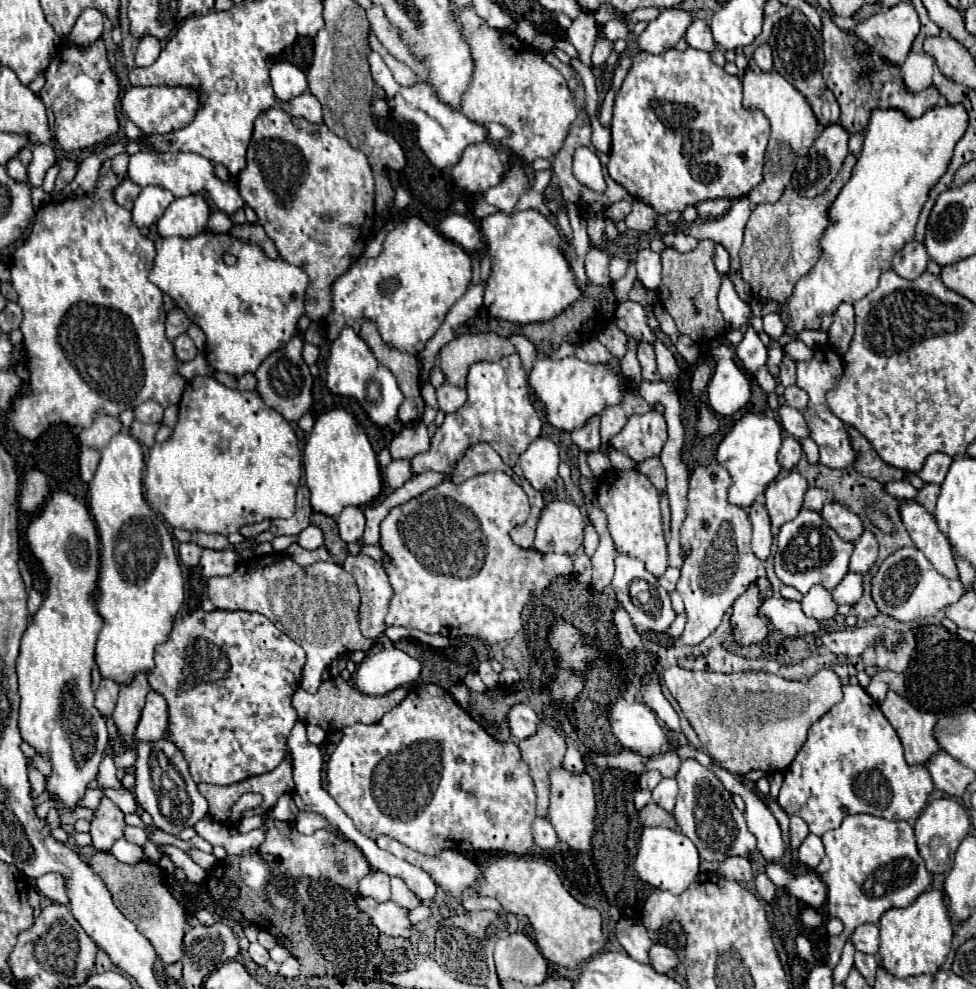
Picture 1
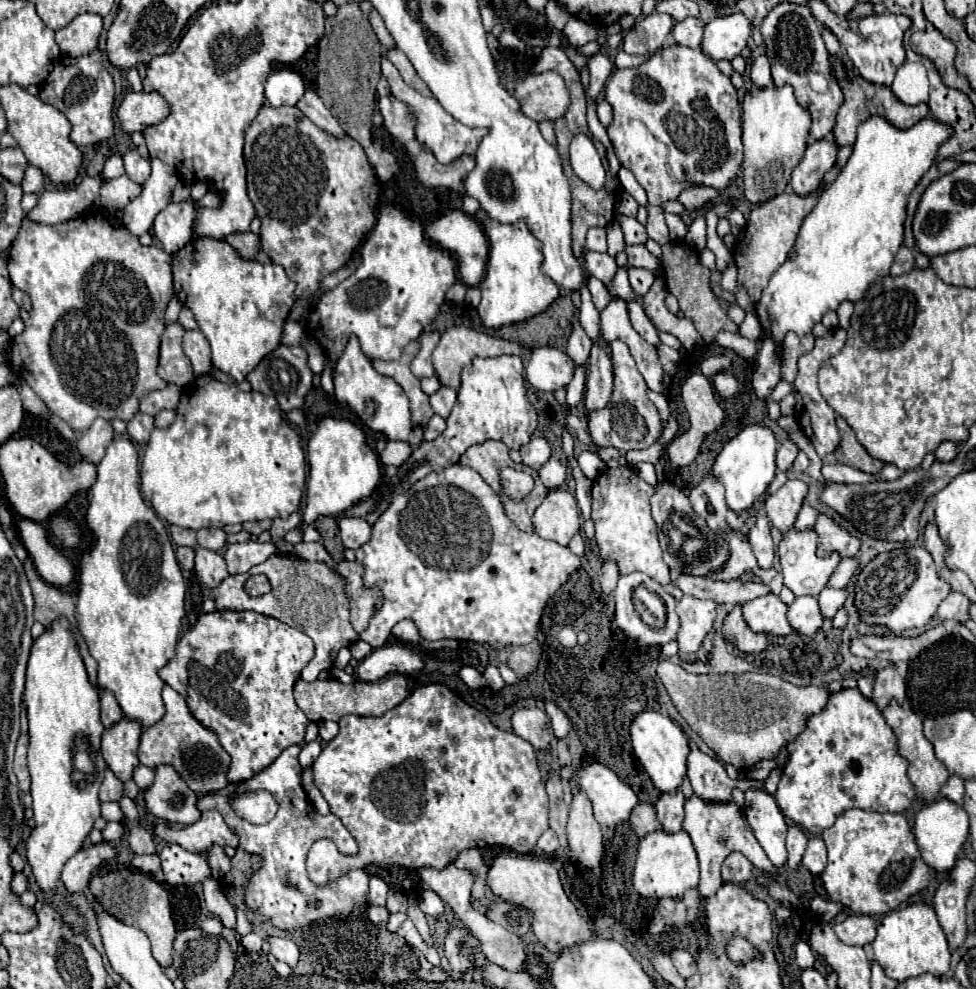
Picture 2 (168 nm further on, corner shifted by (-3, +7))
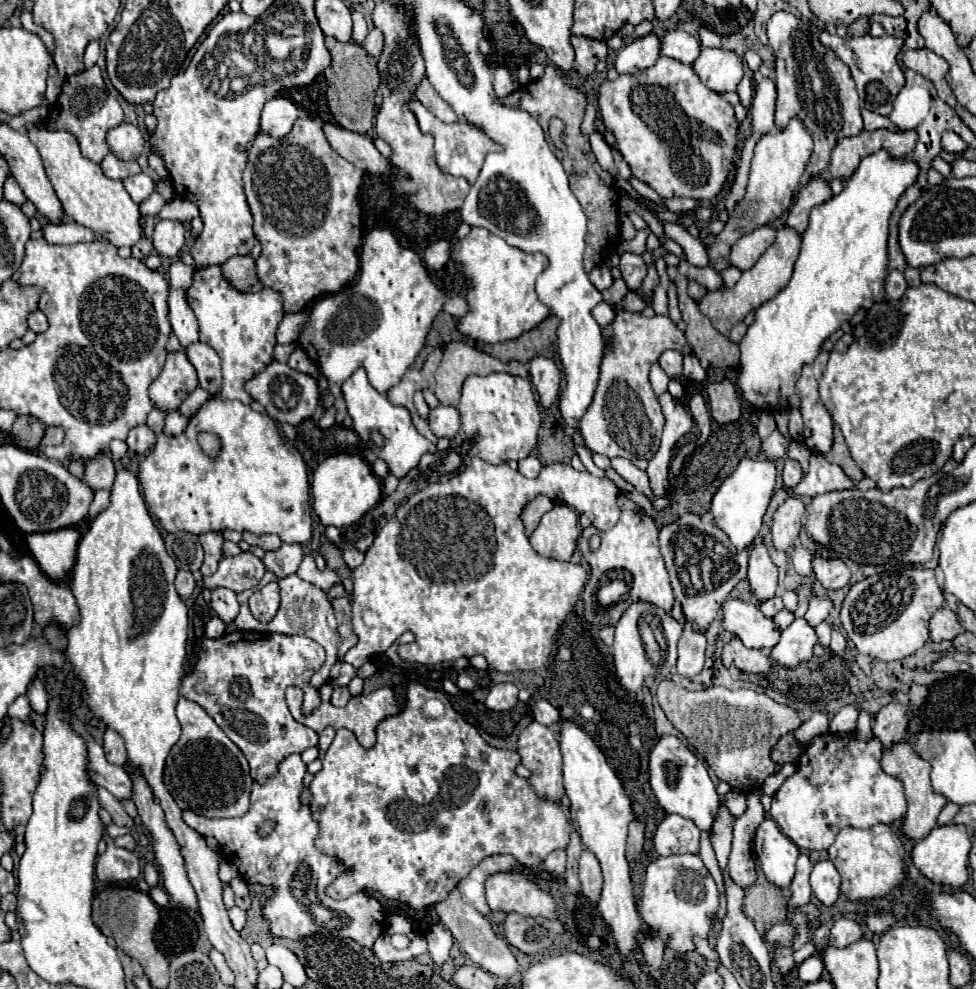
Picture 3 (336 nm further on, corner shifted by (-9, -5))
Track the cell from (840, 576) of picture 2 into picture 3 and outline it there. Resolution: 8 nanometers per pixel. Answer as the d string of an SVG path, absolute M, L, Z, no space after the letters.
M816 596L816 598L810 602L810 608L808 608L808 612L806 612L808 624L818 626L822 620L828 618L830 610L832 610L832 600L830 600L828 596L820 596L820 598Z

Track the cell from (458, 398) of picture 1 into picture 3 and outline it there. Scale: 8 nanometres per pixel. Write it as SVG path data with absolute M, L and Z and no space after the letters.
M438 406L438 408L430 410L428 422L430 422L432 432L438 438L440 436L454 438L460 430L460 416L458 416L458 410L454 406Z

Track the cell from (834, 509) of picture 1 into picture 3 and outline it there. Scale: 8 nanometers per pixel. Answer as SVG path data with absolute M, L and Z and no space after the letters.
M820 554L814 556L812 568L816 574L816 580L826 588L826 590L838 590L844 588L850 582L850 568L844 564L840 558L824 558Z

